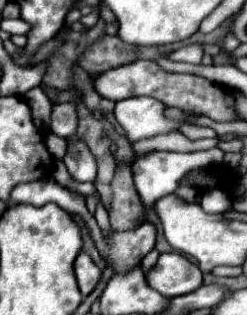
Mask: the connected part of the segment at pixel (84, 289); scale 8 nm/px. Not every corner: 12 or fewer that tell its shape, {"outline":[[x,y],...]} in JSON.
{"outline":[[87,253],[75,261],[81,295],[99,283],[101,269]]}

